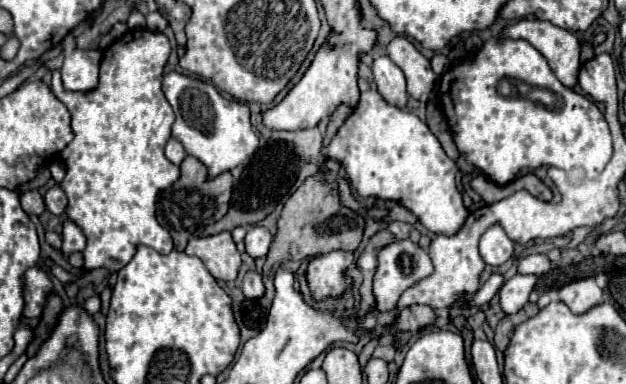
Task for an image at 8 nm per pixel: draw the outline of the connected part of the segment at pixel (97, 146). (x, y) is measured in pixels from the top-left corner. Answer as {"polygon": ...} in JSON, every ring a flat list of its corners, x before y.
{"polygon":[[128,30,128,34,112,44,100,64,100,82,88,92,66,92,62,86,60,70,52,72,51,89,72,116,74,140,62,150,66,166,66,178,62,190,68,196,66,214,76,220,88,238,84,250,84,268,124,268,138,246,154,248,158,254,172,252,172,236,156,220,156,196,180,178,180,168,166,160,164,146,170,140,170,128,174,124,174,112,162,92,162,74,170,56,170,42,162,32,152,30]]}

